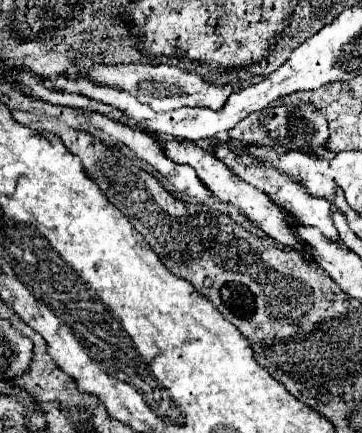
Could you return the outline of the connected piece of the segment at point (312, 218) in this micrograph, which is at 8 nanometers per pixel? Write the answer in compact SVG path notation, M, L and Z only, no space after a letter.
M218 147L216 151L216 157L220 157L222 161L228 163L228 167L248 185L254 185L256 189L262 189L280 209L284 209L288 215L294 217L296 223L304 225L304 227L314 227L318 229L326 239L334 241L334 243L340 243L338 241L338 231L332 223L332 203L326 201L326 199L320 199L320 197L312 197L312 195L306 195L306 191L302 191L302 187L298 187L296 183L290 183L290 179L282 179L282 175L278 175L278 171L270 171L270 167L250 167L248 163L238 163L234 159L234 155L230 155L230 151L226 151L226 147Z

